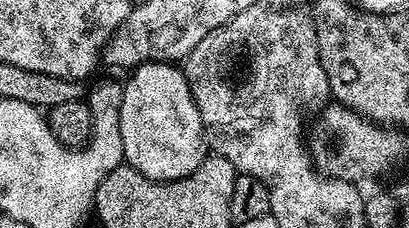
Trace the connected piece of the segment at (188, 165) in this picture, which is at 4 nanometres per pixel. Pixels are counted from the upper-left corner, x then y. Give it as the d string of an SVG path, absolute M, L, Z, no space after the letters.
M152 61L138 64L130 75L131 80L123 83L119 114L126 166L161 183L189 177L204 161L205 132L184 72L170 62Z

